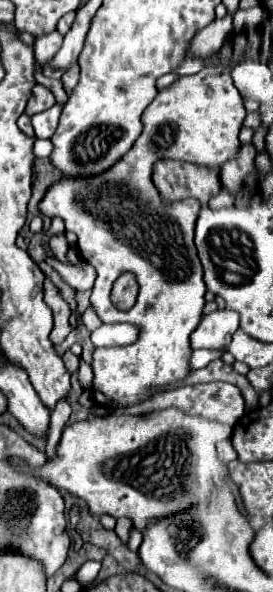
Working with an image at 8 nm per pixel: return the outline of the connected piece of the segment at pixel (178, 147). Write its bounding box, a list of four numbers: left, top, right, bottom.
[38,68,247,406]

